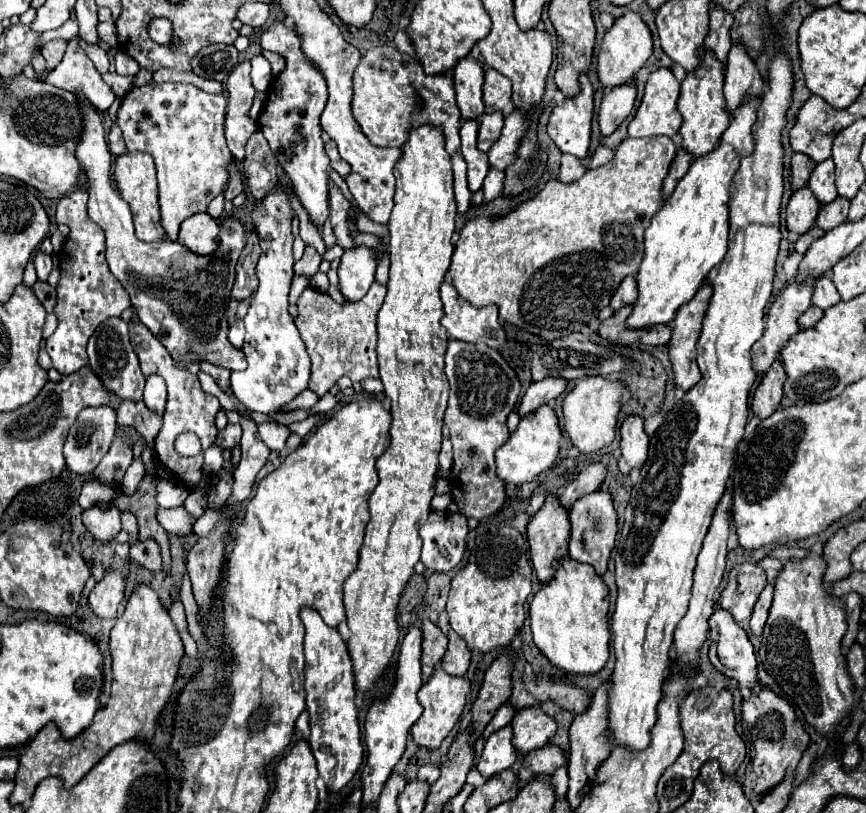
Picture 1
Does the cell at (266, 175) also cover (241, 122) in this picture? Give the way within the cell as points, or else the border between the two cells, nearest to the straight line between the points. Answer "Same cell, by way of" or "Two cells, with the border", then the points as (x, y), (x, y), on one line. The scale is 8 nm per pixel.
Two cells, with the border (240, 164), (241, 161), (244, 159), (245, 147), (248, 143), (248, 140), (252, 137), (252, 134), (254, 134), (254, 132), (257, 131)

